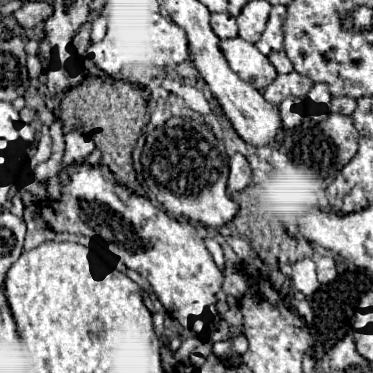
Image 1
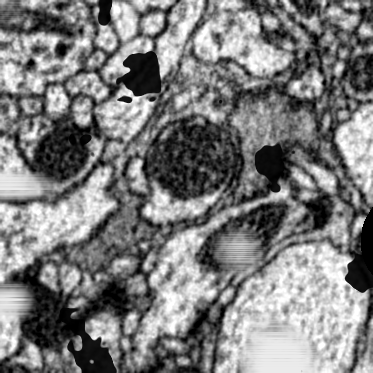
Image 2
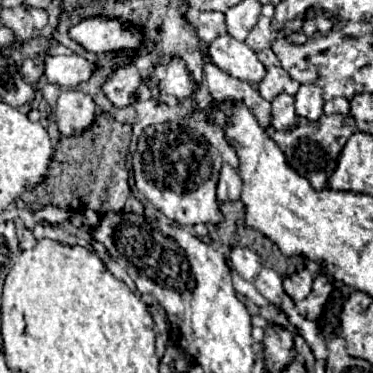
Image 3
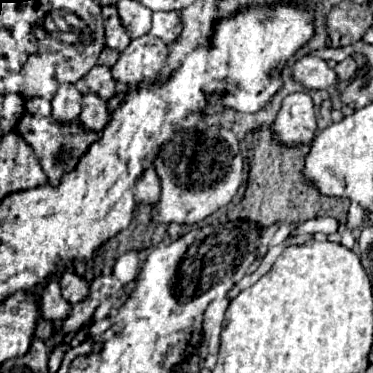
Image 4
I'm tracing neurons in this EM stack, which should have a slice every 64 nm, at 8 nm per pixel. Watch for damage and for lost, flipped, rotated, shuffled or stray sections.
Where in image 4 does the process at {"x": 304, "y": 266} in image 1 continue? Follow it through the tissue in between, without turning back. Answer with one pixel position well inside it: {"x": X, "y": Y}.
{"x": 73, "y": 289}

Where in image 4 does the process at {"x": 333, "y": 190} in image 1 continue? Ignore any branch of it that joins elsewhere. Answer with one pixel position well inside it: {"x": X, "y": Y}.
{"x": 9, "y": 166}

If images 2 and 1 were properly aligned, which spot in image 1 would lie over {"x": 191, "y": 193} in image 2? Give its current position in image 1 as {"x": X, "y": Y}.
{"x": 181, "y": 193}

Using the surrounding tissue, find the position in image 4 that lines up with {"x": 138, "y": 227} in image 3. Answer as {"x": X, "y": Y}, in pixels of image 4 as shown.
{"x": 234, "y": 227}

